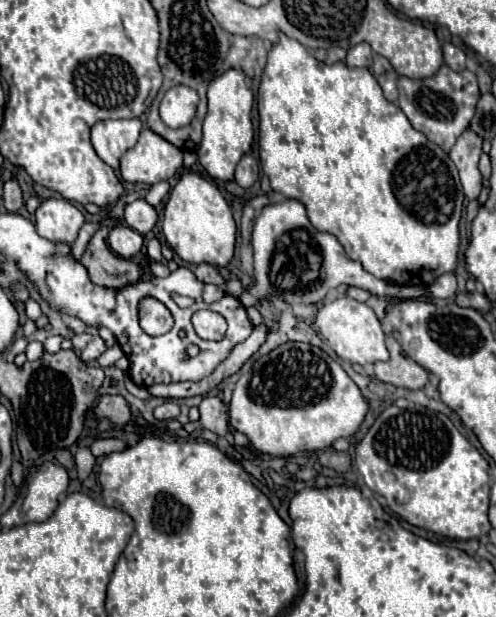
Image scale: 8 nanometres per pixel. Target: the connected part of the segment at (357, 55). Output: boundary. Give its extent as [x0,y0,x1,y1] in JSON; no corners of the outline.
[347,43,373,67]

